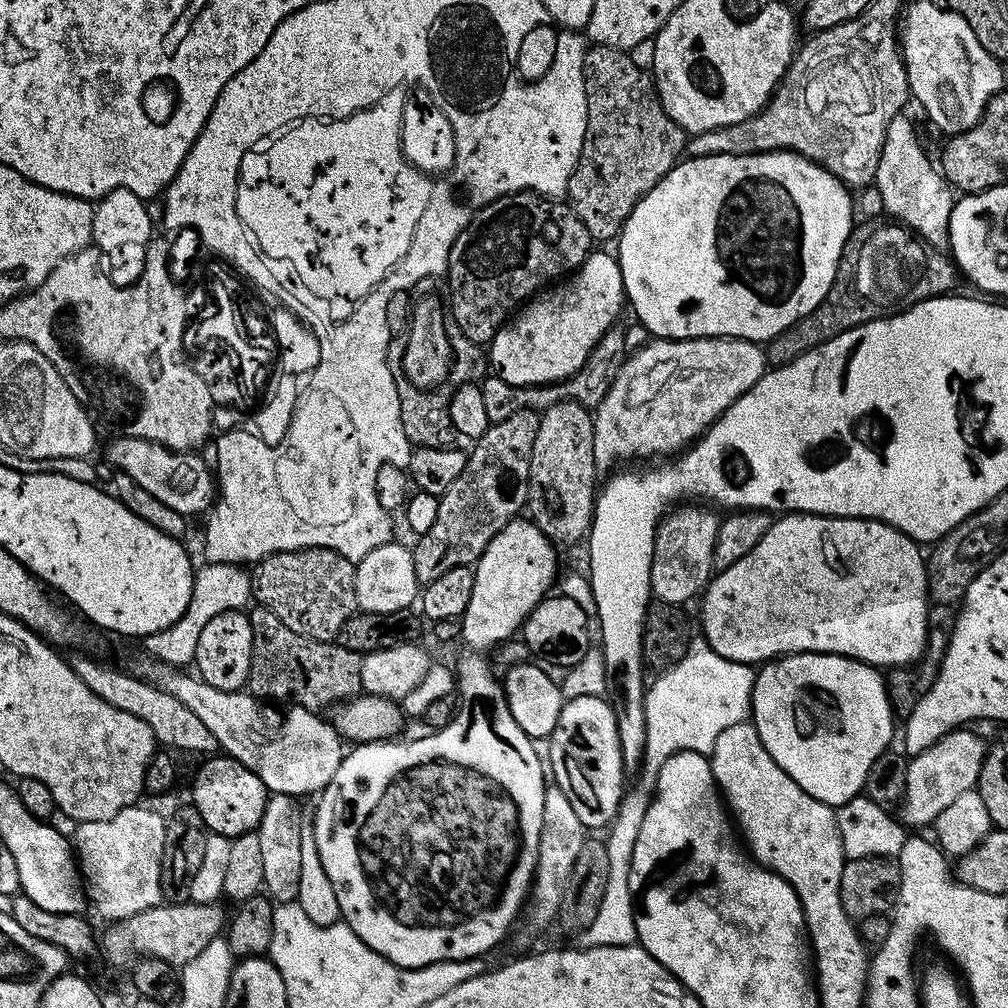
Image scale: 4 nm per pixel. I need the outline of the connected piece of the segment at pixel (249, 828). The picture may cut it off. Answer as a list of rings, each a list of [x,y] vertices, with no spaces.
[[[212,754],[205,760],[208,761],[197,770],[192,780],[190,804],[202,814],[202,822],[206,822],[209,833],[231,838],[256,831],[270,795],[258,774],[227,754]]]

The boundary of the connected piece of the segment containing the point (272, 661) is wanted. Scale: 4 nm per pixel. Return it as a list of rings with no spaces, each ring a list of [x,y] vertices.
[[[256,606],[248,612],[254,634],[254,646],[250,658],[250,674],[247,691],[257,698],[268,700],[292,700],[293,705],[313,710],[324,710],[350,700],[362,692],[361,653],[346,650],[338,642],[311,640],[302,634],[294,634],[278,614]]]

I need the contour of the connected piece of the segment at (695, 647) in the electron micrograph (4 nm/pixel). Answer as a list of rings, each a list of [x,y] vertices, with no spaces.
[[[703,638],[693,639],[688,652],[674,667],[667,668],[655,677],[656,681],[647,685],[644,693],[645,708],[645,752],[643,764],[635,777],[636,785],[629,787],[620,800],[620,808],[606,828],[607,857],[609,858],[609,880],[606,882],[605,896],[601,909],[594,922],[582,935],[585,945],[630,944],[636,940],[636,911],[632,909],[632,895],[628,885],[630,862],[634,854],[634,842],[638,842],[638,830],[642,826],[642,818],[646,818],[646,810],[652,805],[652,793],[656,791],[656,779],[666,762],[679,752],[703,752],[710,754],[714,750],[714,742],[718,742],[718,734],[726,730],[726,726],[743,724],[749,719],[752,710],[752,687],[756,681],[756,672],[751,664],[739,664],[730,658],[722,658],[708,646]]]

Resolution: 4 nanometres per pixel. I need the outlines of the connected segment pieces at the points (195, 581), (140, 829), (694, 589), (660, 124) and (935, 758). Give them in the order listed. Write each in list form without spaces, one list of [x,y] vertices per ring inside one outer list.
[[[205,563],[203,567],[197,567],[192,577],[192,597],[190,606],[186,606],[186,614],[182,614],[182,618],[178,618],[178,622],[166,630],[146,638],[147,653],[165,664],[191,665],[196,658],[198,638],[202,635],[202,629],[210,623],[210,618],[214,618],[214,614],[247,609],[253,599],[251,575],[241,565]]]
[[[133,806],[130,808],[124,808],[118,814],[114,814],[114,818],[106,818],[105,820],[99,820],[98,822],[86,822],[85,820],[79,821],[75,825],[76,828],[76,840],[74,836],[74,855],[78,861],[78,871],[82,877],[83,887],[86,889],[87,899],[96,907],[96,912],[100,916],[105,916],[105,921],[115,922],[117,920],[125,920],[130,918],[134,914],[142,914],[142,910],[150,910],[156,908],[164,900],[162,894],[162,854],[164,853],[164,847],[166,846],[166,820],[162,815],[159,816],[152,808],[140,808],[141,806]]]
[[[684,502],[673,507],[657,524],[650,566],[650,586],[652,596],[659,603],[684,606],[687,600],[695,601],[708,587],[708,581],[714,575],[714,542],[718,538],[721,522],[721,517],[715,514],[711,507]]]
[[[592,44],[584,53],[584,89],[588,111],[586,138],[568,183],[566,200],[593,241],[615,241],[638,201],[685,155],[686,134],[665,114],[651,75],[645,69],[634,66],[627,51]]]
[[[972,730],[947,732],[941,740],[934,742],[934,746],[908,760],[904,798],[898,805],[899,819],[905,825],[935,825],[938,814],[942,814],[946,806],[951,806],[961,794],[973,791],[979,785],[986,743],[982,737],[968,731]]]

